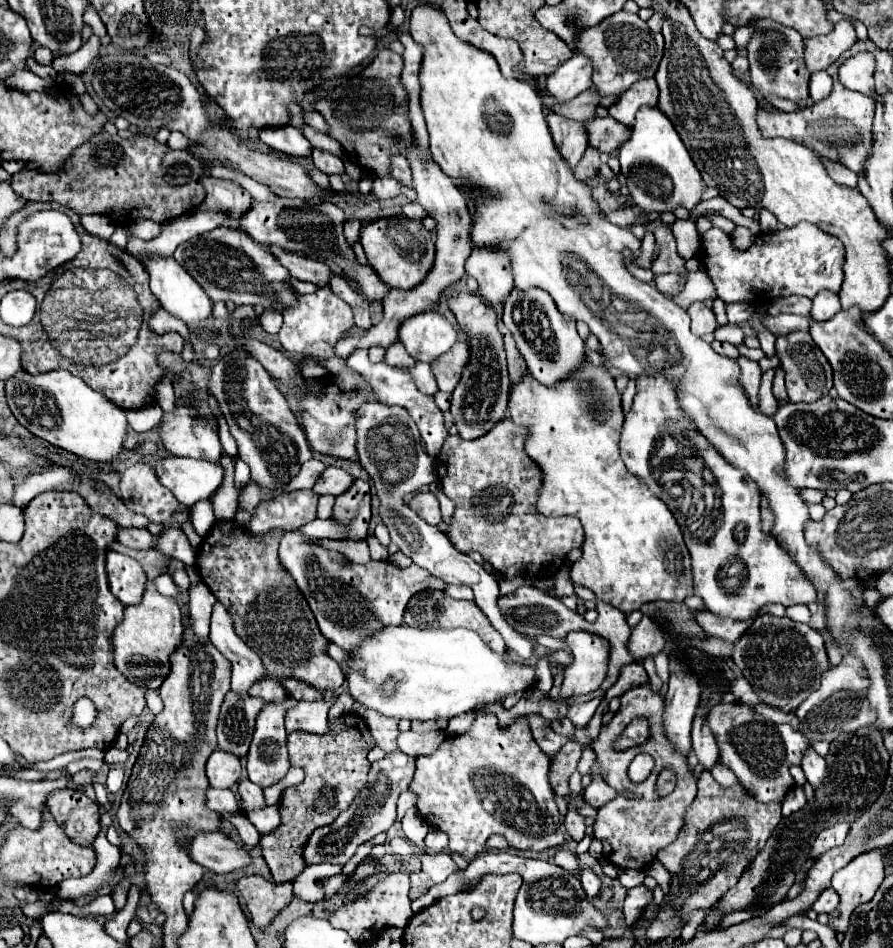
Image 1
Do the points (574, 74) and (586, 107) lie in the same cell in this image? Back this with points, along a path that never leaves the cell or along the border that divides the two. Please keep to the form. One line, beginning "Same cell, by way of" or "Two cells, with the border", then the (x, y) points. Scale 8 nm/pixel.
Two cells, with the border (554, 104), (567, 103), (568, 101), (574, 99), (574, 97), (580, 95), (580, 93), (586, 91), (586, 89), (591, 89), (593, 86)

